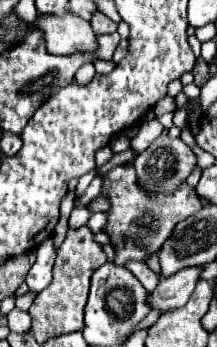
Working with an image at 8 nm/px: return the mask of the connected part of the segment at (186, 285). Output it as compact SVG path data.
M188 267L186 271L178 271L178 275L162 277L158 287L150 293L150 309L166 313L186 305L196 287L200 271L200 267Z

